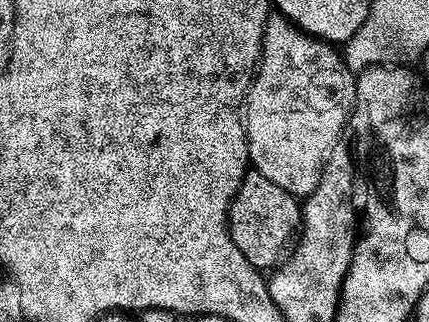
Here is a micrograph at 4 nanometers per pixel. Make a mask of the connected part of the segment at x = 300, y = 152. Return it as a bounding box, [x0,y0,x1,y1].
[243,16,357,196]

